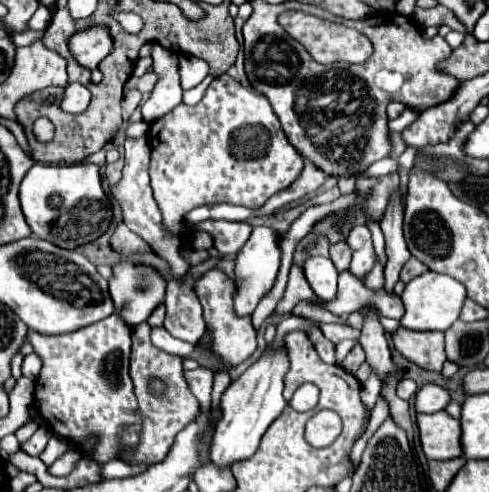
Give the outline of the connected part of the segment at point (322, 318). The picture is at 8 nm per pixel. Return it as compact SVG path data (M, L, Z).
M302 301L302 303L298 303L298 305L294 307L294 313L300 315L300 317L304 317L304 319L312 319L312 321L316 321L316 323L342 323L342 325L350 325L346 319L336 317L336 315L332 315L330 311L320 309L320 307L314 305L312 301Z

